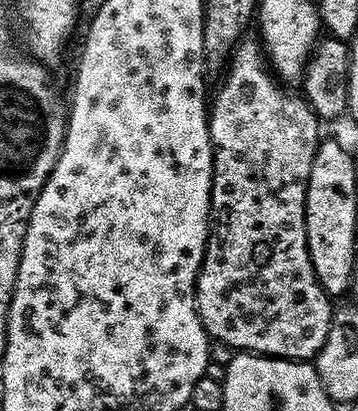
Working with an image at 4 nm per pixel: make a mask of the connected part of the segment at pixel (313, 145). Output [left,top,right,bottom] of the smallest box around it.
[196,39,334,362]

